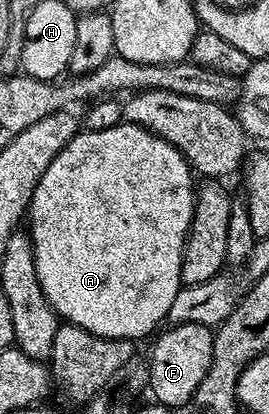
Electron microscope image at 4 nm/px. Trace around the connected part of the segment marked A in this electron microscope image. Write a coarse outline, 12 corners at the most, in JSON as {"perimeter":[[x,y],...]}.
{"perimeter":[[138,124],[35,186],[64,323],[152,337],[183,287],[195,172]]}

